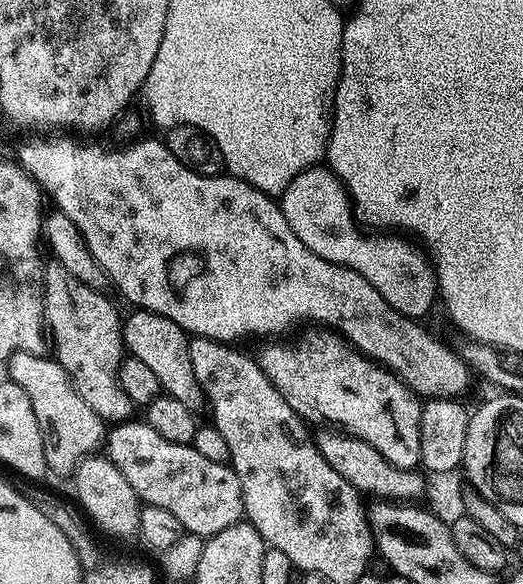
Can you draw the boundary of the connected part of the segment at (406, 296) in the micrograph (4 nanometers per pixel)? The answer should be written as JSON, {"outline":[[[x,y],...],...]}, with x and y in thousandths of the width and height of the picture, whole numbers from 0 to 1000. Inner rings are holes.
{"outline":[[[579,289],[554,307],[547,327],[532,339],[532,349],[547,368],[547,382],[554,382],[554,396],[562,396],[562,402],[600,430],[600,437],[685,464],[685,471],[692,471],[692,478],[700,478],[700,485],[707,485],[707,491],[715,491],[715,498],[723,498],[753,533],[790,546],[811,546],[826,521],[836,521],[834,462],[820,435],[801,418],[786,420],[772,408],[778,404],[690,390],[677,377],[663,324],[633,289]]]}

